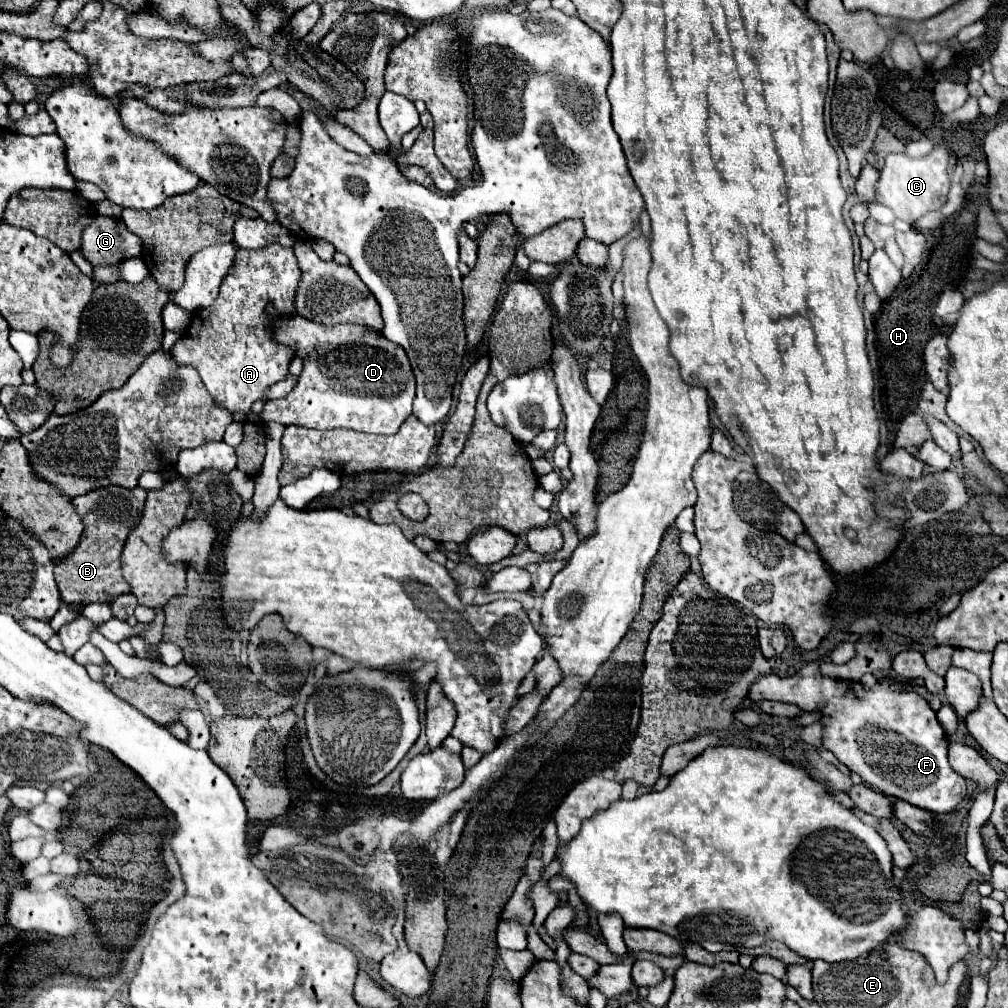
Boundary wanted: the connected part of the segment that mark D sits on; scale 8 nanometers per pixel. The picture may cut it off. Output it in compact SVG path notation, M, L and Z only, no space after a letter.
M300 315L292 317L278 317L274 319L272 327L272 339L276 343L282 343L290 347L296 357L304 361L304 369L298 377L296 387L284 397L276 401L266 401L264 411L260 413L262 421L276 421L282 425L300 425L310 429L336 429L346 427L362 433L374 433L374 435L392 435L400 429L404 419L412 413L412 401L416 397L416 383L414 373L410 367L410 361L404 353L404 349L396 343L390 343L384 339L382 333L374 329L366 329L362 325L334 325L326 327L314 321L308 321Z

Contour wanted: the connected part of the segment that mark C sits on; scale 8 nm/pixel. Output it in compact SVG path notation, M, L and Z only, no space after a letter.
M936 147L932 153L920 159L890 153L876 183L876 201L890 207L898 219L914 223L922 215L936 211L946 203L946 193L950 187L946 165L948 165L948 151L944 147Z

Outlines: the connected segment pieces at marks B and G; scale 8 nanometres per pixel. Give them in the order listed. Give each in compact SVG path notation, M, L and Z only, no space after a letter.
M112 485L72 499L78 515L82 517L84 535L72 555L62 561L54 561L54 575L62 595L62 603L112 603L116 597L128 593L128 583L120 571L120 555L126 537L142 517L146 493L148 491L142 487L122 489Z
M98 215L98 217L84 229L80 251L82 251L82 255L84 255L92 265L116 265L116 263L120 263L122 259L140 257L140 255L142 255L142 239L136 237L134 233L130 233L130 231L126 229L126 225L122 223L122 219Z

